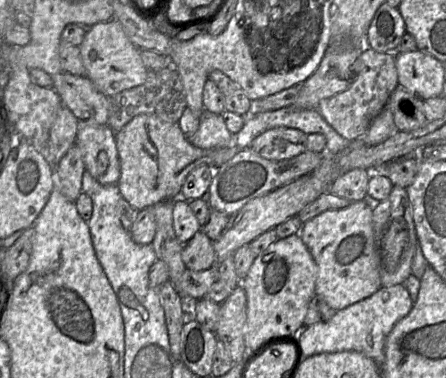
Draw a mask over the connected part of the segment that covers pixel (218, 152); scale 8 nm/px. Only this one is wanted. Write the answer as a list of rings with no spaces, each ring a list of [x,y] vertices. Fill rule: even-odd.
[[[151,114],[135,116],[115,133],[115,140],[120,161],[117,187],[128,204],[138,211],[165,200],[177,200],[184,181],[192,170],[201,165],[218,169],[241,150],[237,146],[198,148],[185,137],[178,123]]]

